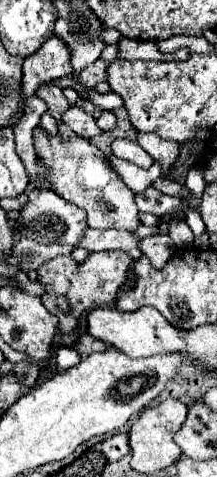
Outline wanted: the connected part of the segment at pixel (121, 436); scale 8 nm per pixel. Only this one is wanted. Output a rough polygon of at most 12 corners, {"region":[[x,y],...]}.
{"region":[[117,433],[101,443],[107,461],[129,453],[127,433]]}

